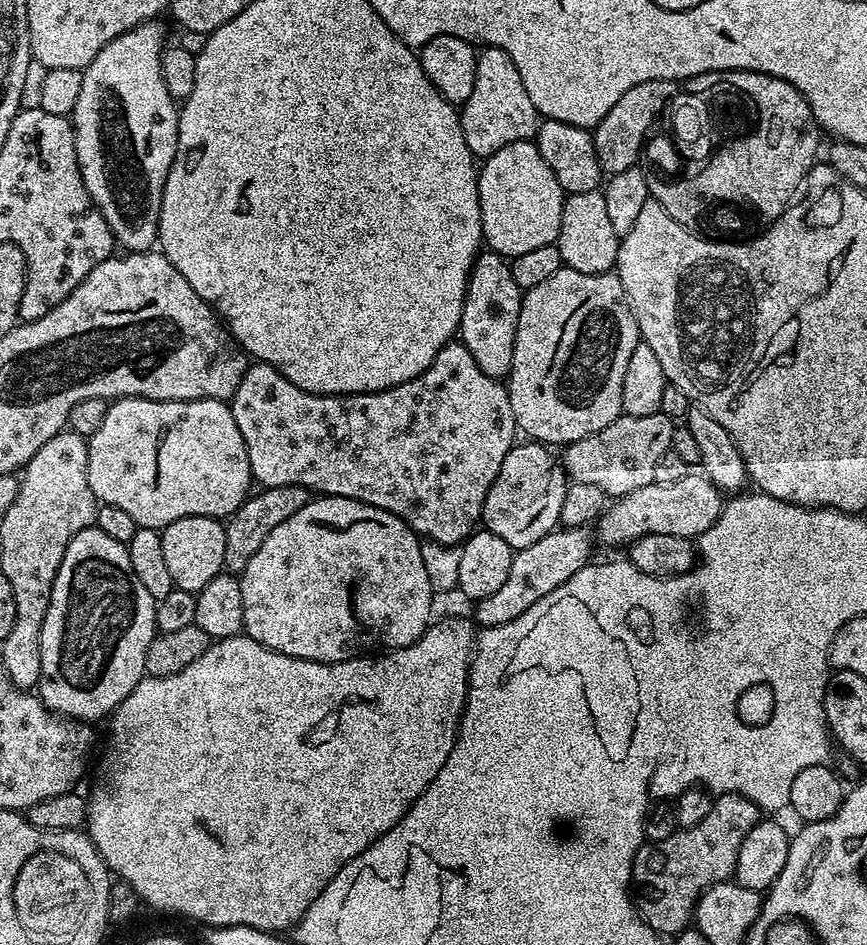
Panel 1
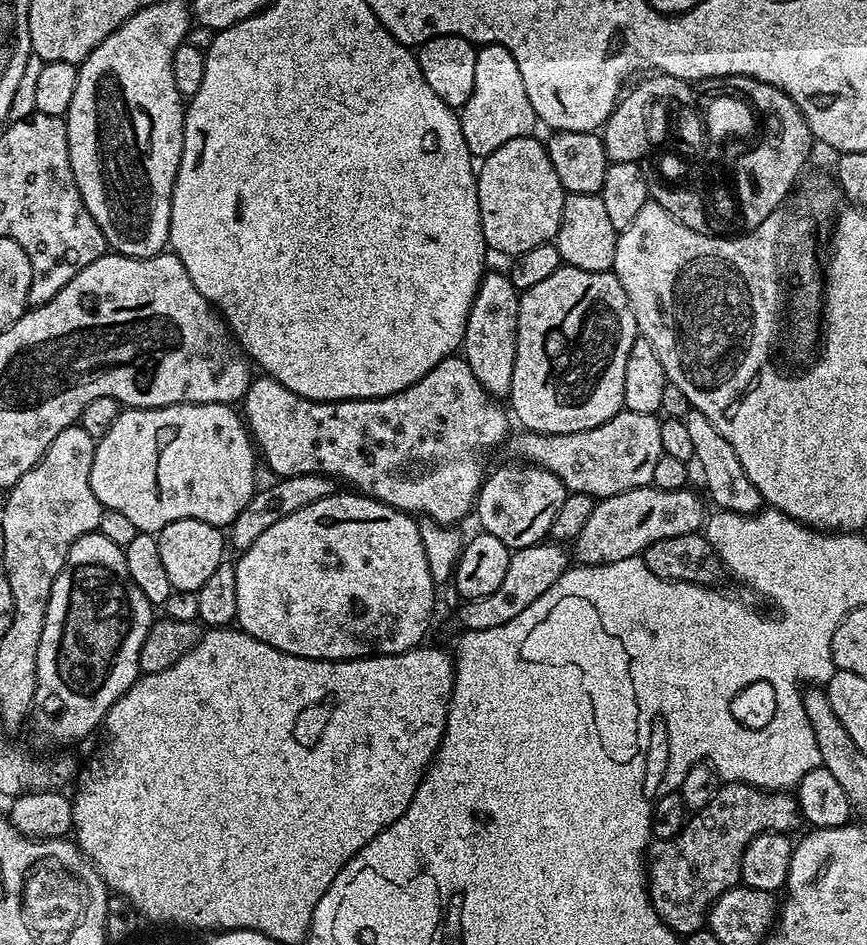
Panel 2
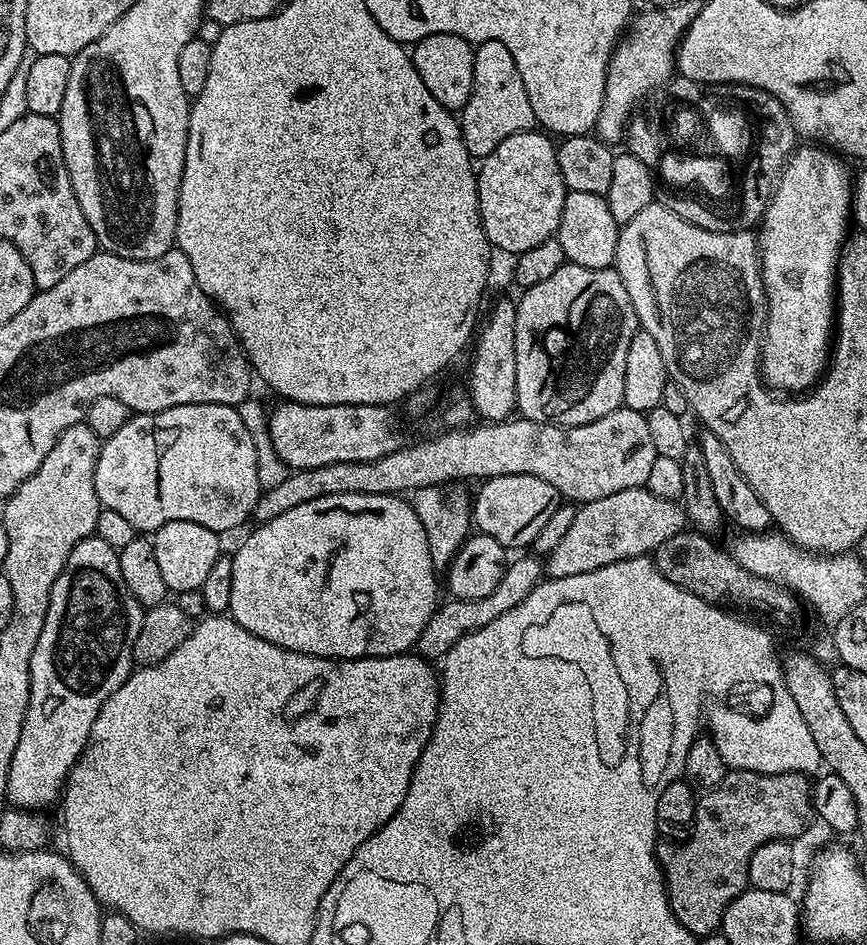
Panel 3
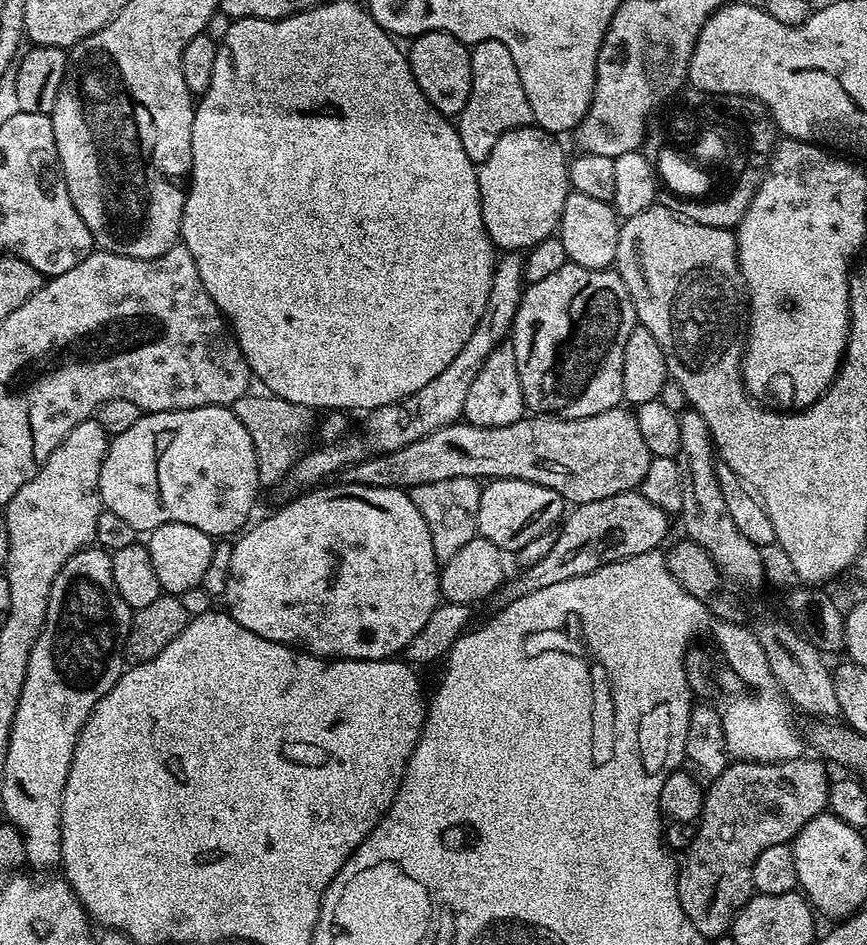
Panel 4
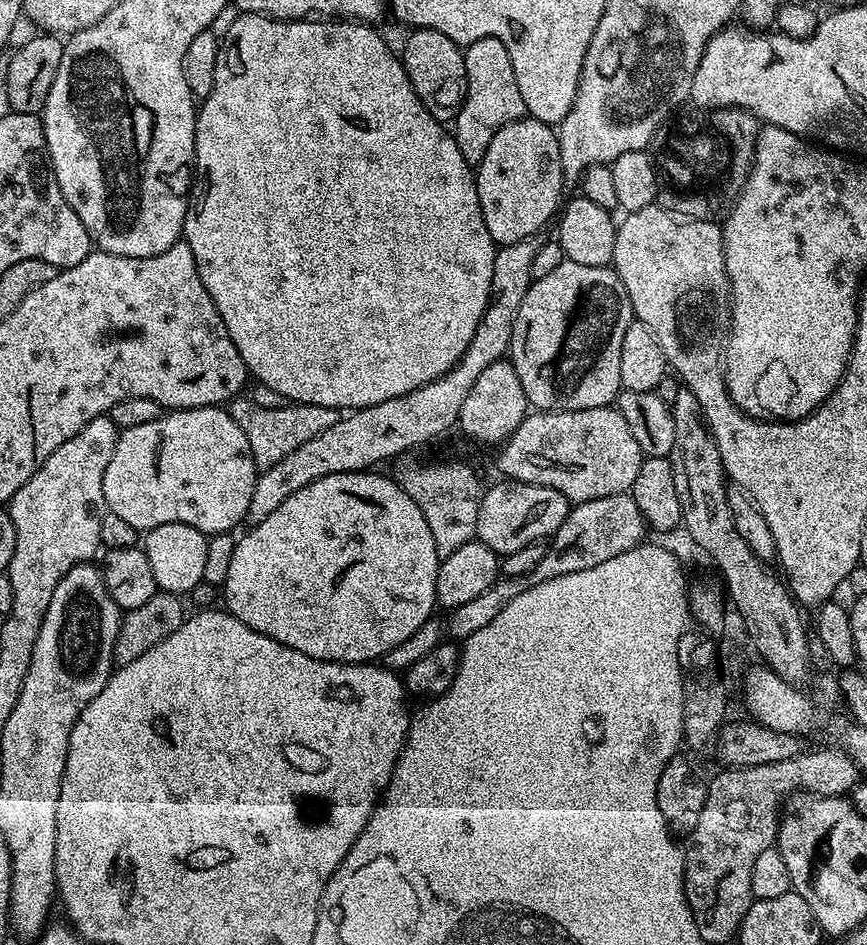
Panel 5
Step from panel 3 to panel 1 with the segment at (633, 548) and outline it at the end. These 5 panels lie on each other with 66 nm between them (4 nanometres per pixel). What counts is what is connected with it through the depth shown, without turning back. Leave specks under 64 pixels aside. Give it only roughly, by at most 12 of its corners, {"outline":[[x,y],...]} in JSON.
{"outline":[[703,474],[613,499],[604,544],[646,534],[699,538],[725,497]]}

